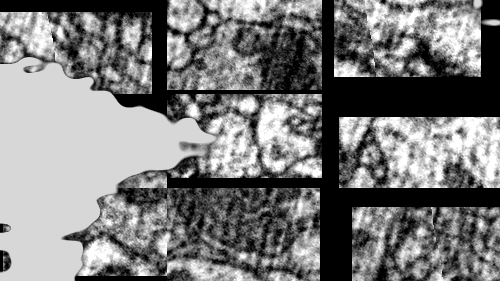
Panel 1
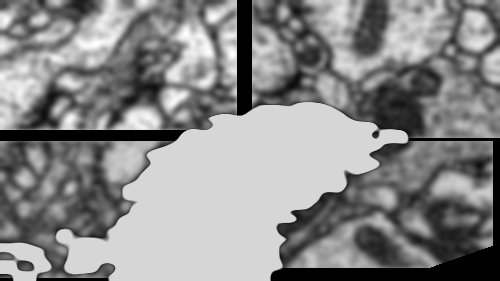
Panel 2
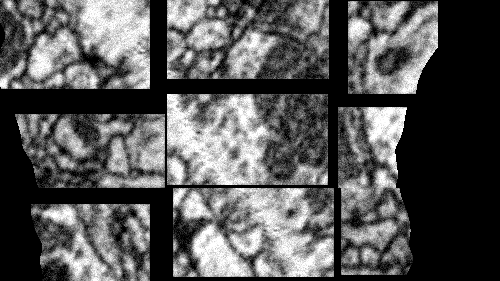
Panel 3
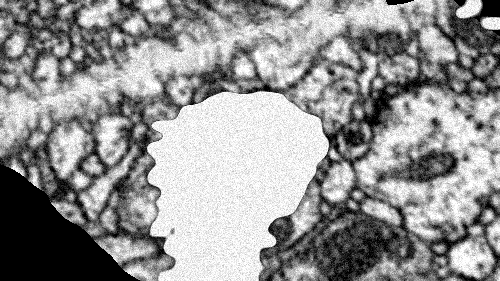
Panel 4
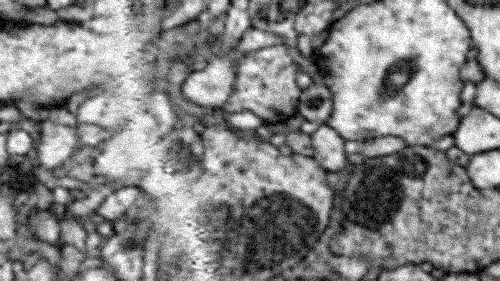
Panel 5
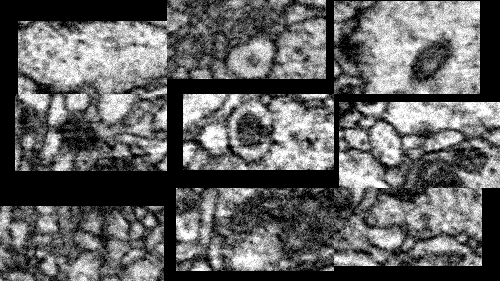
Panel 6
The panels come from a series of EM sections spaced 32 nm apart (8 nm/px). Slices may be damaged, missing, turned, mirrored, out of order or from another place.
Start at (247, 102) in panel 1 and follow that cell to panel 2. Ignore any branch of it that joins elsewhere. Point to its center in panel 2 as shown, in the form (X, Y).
(214, 14)

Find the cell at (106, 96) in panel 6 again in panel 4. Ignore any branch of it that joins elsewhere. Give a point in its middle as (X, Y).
(107, 12)

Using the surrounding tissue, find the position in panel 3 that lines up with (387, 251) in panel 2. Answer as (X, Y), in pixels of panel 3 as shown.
(408, 48)

